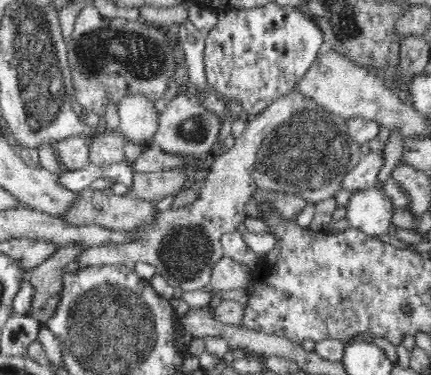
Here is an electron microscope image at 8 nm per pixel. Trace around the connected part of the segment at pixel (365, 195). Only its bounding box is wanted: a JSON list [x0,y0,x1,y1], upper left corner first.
[346,187,393,235]

